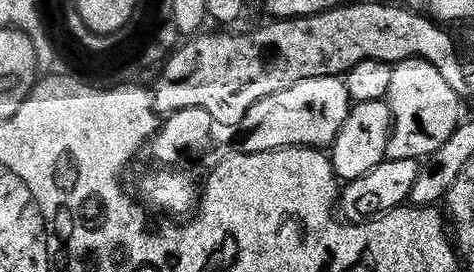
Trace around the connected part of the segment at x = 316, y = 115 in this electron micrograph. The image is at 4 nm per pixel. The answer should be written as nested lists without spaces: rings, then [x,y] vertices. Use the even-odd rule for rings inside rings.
[[[309,77],[284,92],[264,96],[244,116],[238,134],[239,154],[259,154],[273,150],[287,150],[294,146],[309,146],[310,149],[331,147],[336,133],[336,123],[345,119],[352,99],[341,77]]]

